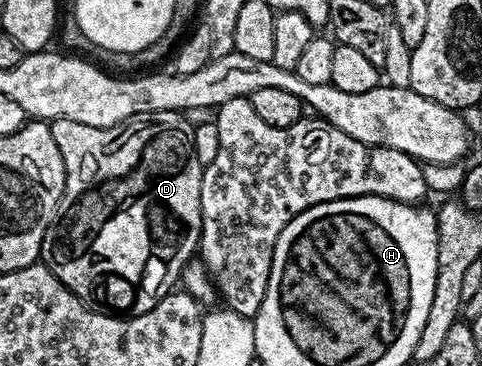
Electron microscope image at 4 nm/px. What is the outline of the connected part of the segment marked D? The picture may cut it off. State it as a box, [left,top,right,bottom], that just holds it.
[41,112,202,316]

